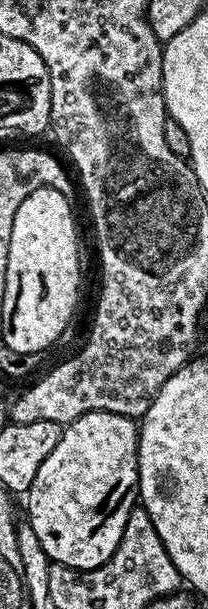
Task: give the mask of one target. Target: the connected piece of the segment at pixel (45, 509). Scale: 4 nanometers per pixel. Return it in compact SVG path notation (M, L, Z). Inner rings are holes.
M86 412L80 418L76 418L71 424L65 425L62 429L62 437L60 442L56 442L56 450L52 450L52 454L48 454L48 458L44 458L44 463L40 466L40 470L33 480L30 491L25 493L26 500L26 516L25 519L32 526L32 530L36 530L36 538L40 538L40 546L44 546L44 550L49 554L51 561L55 565L61 566L66 570L85 570L87 568L99 568L104 562L108 562L108 558L116 550L116 546L120 542L120 538L124 534L124 526L128 522L128 514L136 506L138 495L138 434L140 428L137 423L129 416L121 416L120 414L112 414L111 412Z

